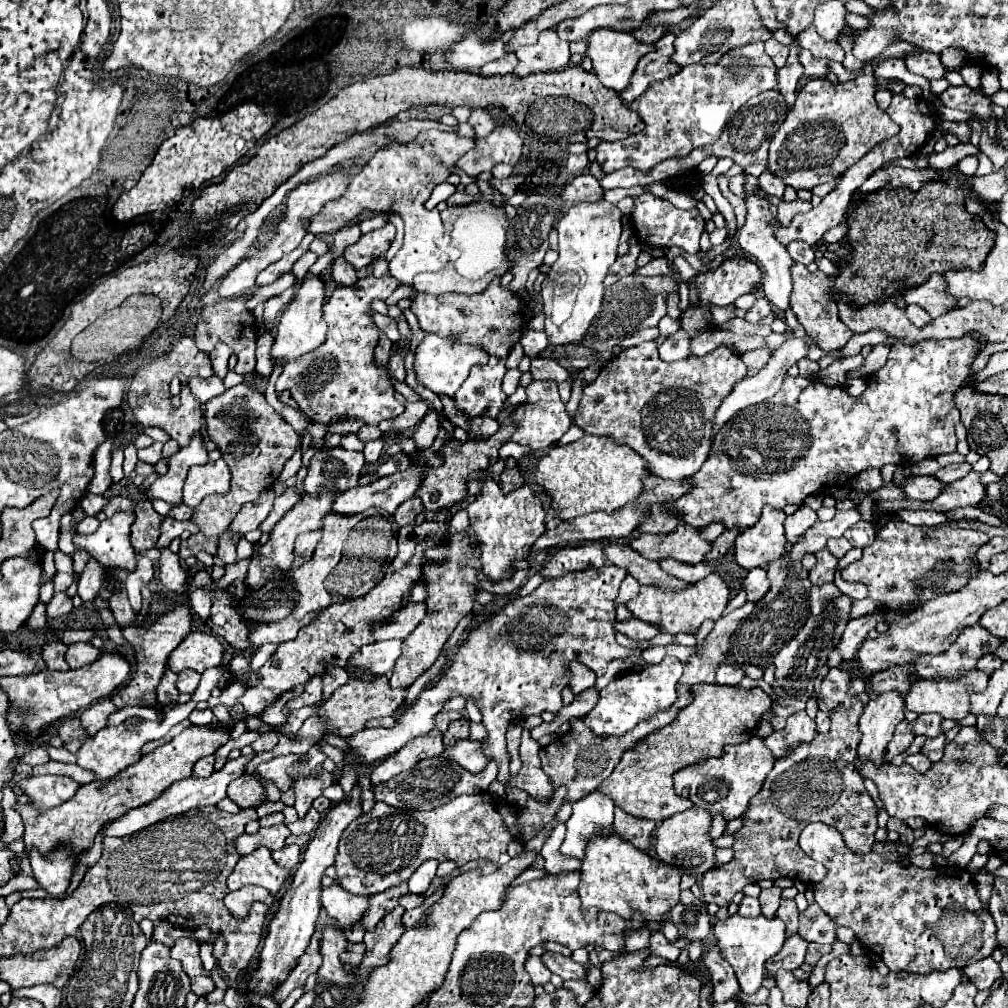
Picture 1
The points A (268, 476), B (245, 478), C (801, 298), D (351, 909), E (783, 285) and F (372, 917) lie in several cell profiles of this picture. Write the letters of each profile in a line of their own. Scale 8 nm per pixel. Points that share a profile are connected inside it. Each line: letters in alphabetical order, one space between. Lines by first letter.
A B
C
D
E
F

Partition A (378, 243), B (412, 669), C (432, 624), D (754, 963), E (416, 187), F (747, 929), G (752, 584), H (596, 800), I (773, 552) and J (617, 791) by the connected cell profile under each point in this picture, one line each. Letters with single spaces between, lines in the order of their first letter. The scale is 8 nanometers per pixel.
A
B C
D F
E
G
H
I
J

